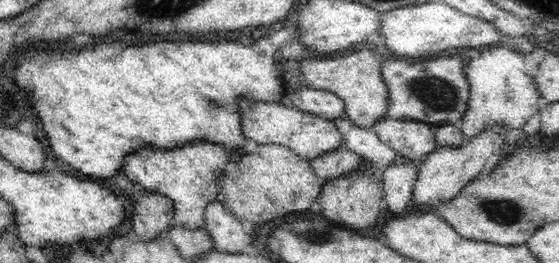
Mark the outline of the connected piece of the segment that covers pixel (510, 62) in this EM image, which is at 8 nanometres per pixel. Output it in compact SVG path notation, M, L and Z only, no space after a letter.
M486 48L477 58L465 60L465 78L469 88L467 109L461 118L460 126L444 124L434 128L435 139L439 146L458 148L458 145L470 137L478 136L488 125L500 125L502 137L512 130L522 129L524 124L539 111L540 91L534 77L526 71L526 60L522 54L508 48Z

